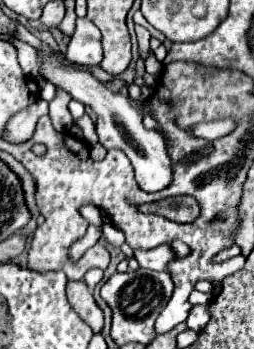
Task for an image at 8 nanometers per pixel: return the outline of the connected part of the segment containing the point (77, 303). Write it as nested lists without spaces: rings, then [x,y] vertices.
[[[70,281],[66,287],[66,297],[72,309],[80,315],[80,319],[88,323],[94,333],[100,333],[104,319],[102,319],[100,307],[94,303],[94,297],[88,285],[84,281]]]

